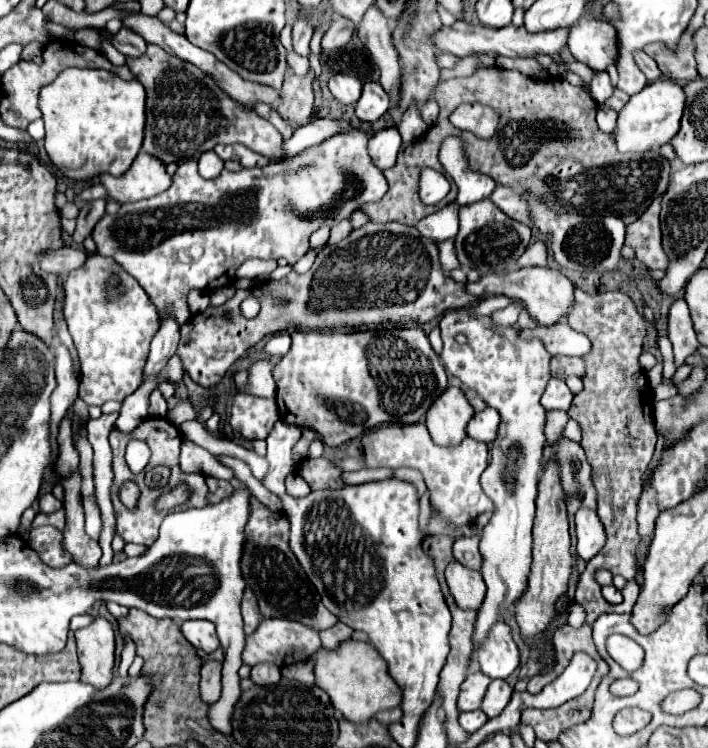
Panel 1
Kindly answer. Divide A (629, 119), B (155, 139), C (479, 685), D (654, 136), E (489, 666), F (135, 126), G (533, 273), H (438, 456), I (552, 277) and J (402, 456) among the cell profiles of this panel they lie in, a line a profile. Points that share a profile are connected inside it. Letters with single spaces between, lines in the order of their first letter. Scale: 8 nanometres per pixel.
A D
B
C
E
F
G I
H J

